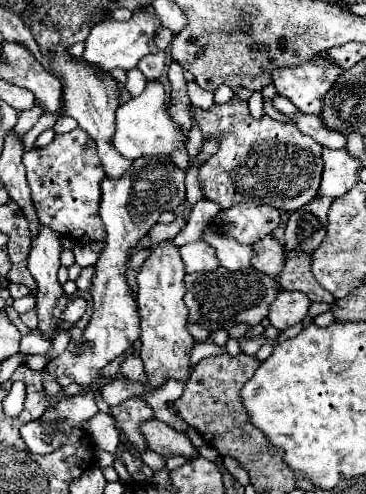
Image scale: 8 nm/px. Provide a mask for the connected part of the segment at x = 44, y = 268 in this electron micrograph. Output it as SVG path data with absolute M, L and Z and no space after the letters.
M39 226L39 232L31 238L31 254L27 258L29 272L33 274L39 294L37 294L37 312L39 312L39 330L47 336L55 336L57 322L51 318L51 310L57 298L63 294L63 288L57 280L61 242L59 232Z

